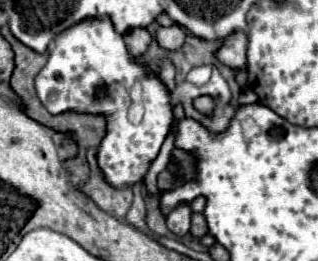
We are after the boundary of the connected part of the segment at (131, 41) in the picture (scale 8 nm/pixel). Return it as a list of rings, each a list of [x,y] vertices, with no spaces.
[[[132,29],[132,31],[128,31],[124,35],[124,41],[126,41],[126,47],[128,47],[130,55],[134,59],[138,59],[138,57],[142,57],[146,53],[152,37],[150,37],[150,33],[146,29]]]

